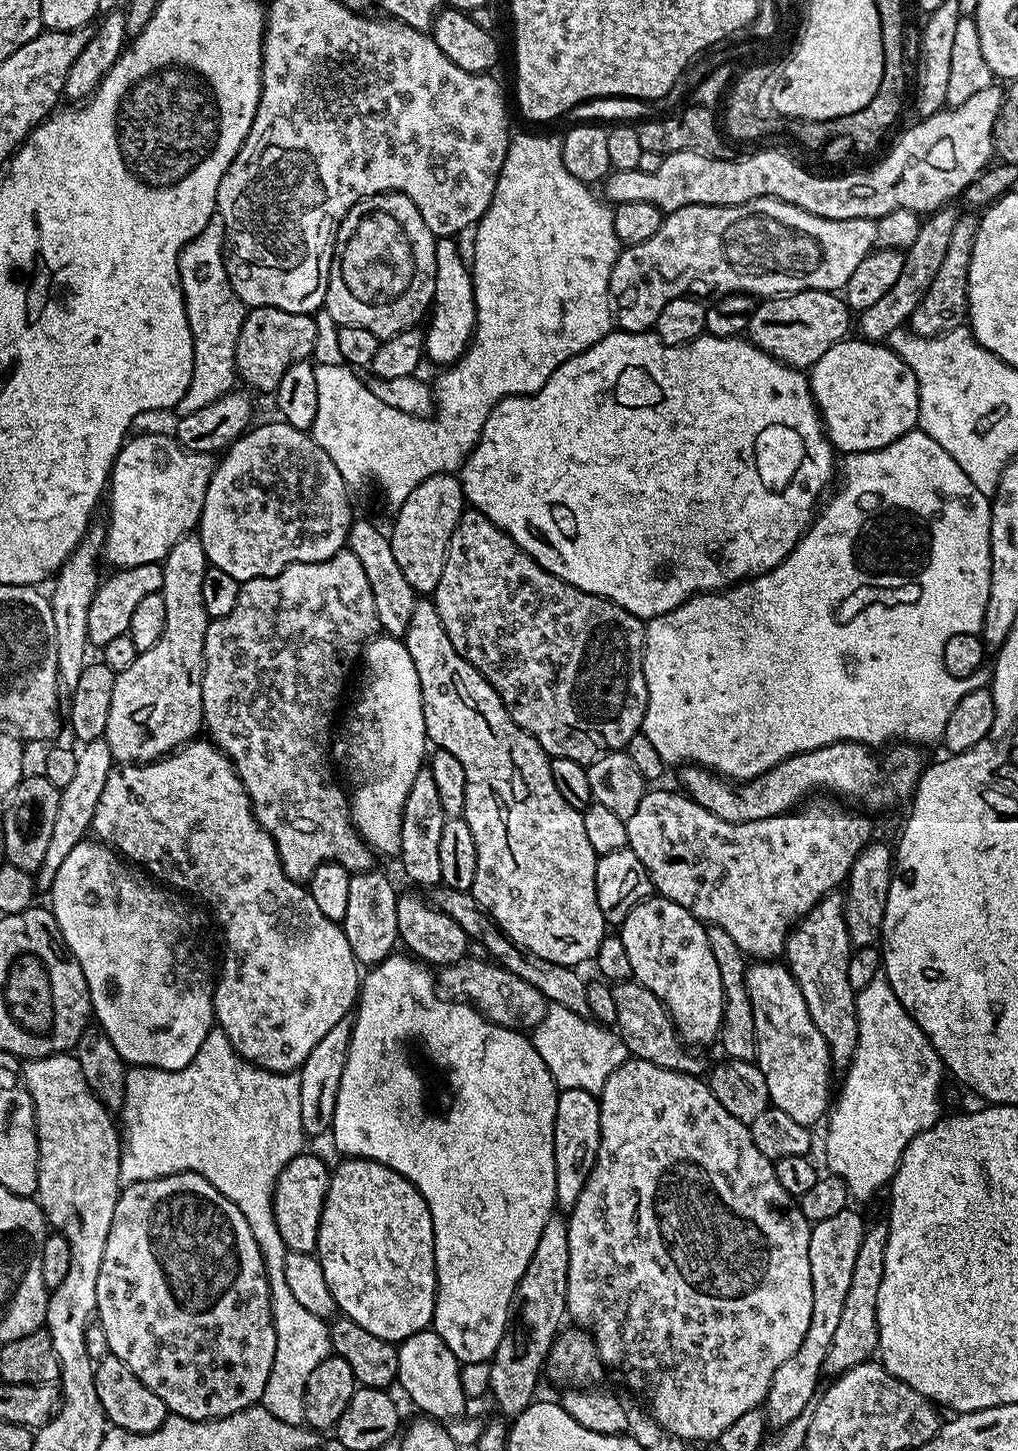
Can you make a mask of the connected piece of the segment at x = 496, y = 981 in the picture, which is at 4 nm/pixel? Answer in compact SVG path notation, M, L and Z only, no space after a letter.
M465 958L457 964L443 965L439 969L440 976L438 972L439 987L451 999L467 1002L477 1008L491 1024L501 1024L503 1028L512 1028L515 1032L531 1033L548 1013L548 1001L539 990L530 986L530 982L522 982L518 974L510 974L510 970L500 967L491 959L483 959Z

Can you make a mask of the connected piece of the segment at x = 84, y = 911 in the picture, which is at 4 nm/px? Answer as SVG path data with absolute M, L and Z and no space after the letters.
M92 838L84 839L81 844L74 846L74 850L70 850L70 855L62 861L58 874L54 876L50 895L52 895L50 907L58 922L58 930L66 942L66 946L74 954L78 966L82 966L82 974L86 974L86 986L90 990L92 1015L95 1023L107 1034L110 1042L114 1042L114 1050L118 1050L125 1065L161 1068L162 1070L182 1070L186 1066L190 1066L194 1054L198 1054L198 1046L202 1046L202 1042L206 1042L206 1034L214 1031L216 1015L214 1014L212 995L216 989L216 976L214 975L214 956L212 960L206 945L196 944L200 940L200 920L198 917L192 916L191 910L188 909L187 902L189 903L189 901L183 895L161 886L139 867L133 866L129 861L117 855L108 845L99 843Z

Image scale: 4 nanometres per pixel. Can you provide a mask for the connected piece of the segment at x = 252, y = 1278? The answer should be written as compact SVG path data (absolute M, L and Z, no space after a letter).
M179 1172L173 1176L143 1180L121 1187L120 1197L114 1206L114 1222L110 1222L110 1234L106 1234L102 1270L98 1270L95 1319L106 1332L111 1355L126 1362L126 1366L134 1370L134 1375L145 1386L150 1386L150 1390L154 1390L158 1398L162 1398L162 1402L173 1416L191 1420L220 1420L223 1416L259 1405L263 1401L266 1378L270 1378L270 1370L274 1366L276 1335L262 1250L258 1250L258 1242L254 1242L254 1233L246 1223L242 1210L238 1210L238 1206L234 1206L230 1198L218 1194L218 1190L198 1174Z

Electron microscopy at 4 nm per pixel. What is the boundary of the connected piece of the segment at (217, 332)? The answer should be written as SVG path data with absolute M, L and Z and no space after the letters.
M219 214L212 216L210 222L206 222L206 230L202 230L202 234L198 234L198 238L194 238L186 247L180 251L180 259L178 261L178 267L180 270L180 285L184 291L184 305L186 306L186 318L188 319L188 325L190 326L190 334L192 335L192 341L194 342L194 370L192 371L192 377L190 378L190 386L186 390L186 394L182 398L182 402L178 402L175 406L175 411L180 416L186 414L194 414L194 410L202 410L202 406L210 406L210 402L217 400L219 396L224 396L228 392L233 391L234 385L237 383L238 377L236 375L236 347L238 346L238 334L242 330L242 322L246 315L246 306L238 298L238 294L232 289L232 283L228 277L228 271L224 265L226 259L226 237L224 234L224 219Z

